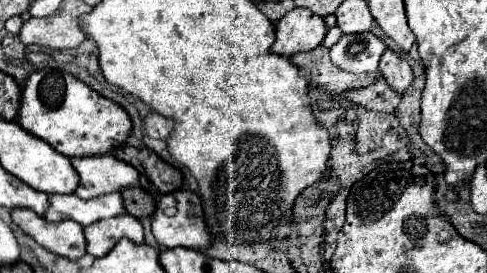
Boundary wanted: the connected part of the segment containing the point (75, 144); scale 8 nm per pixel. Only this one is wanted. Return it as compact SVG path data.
M53 69L35 71L27 79L17 121L69 159L109 153L125 145L133 131L133 123L121 105L95 93L77 77Z

